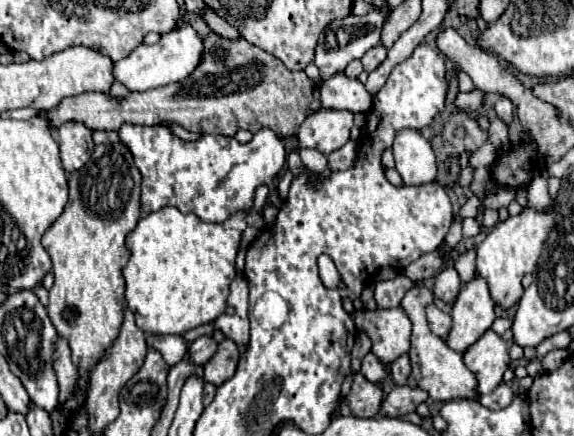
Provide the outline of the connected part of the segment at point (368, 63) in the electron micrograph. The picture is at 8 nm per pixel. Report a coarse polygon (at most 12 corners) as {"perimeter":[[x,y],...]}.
{"perimeter":[[383,45],[361,57],[363,69],[371,73],[387,55]]}

